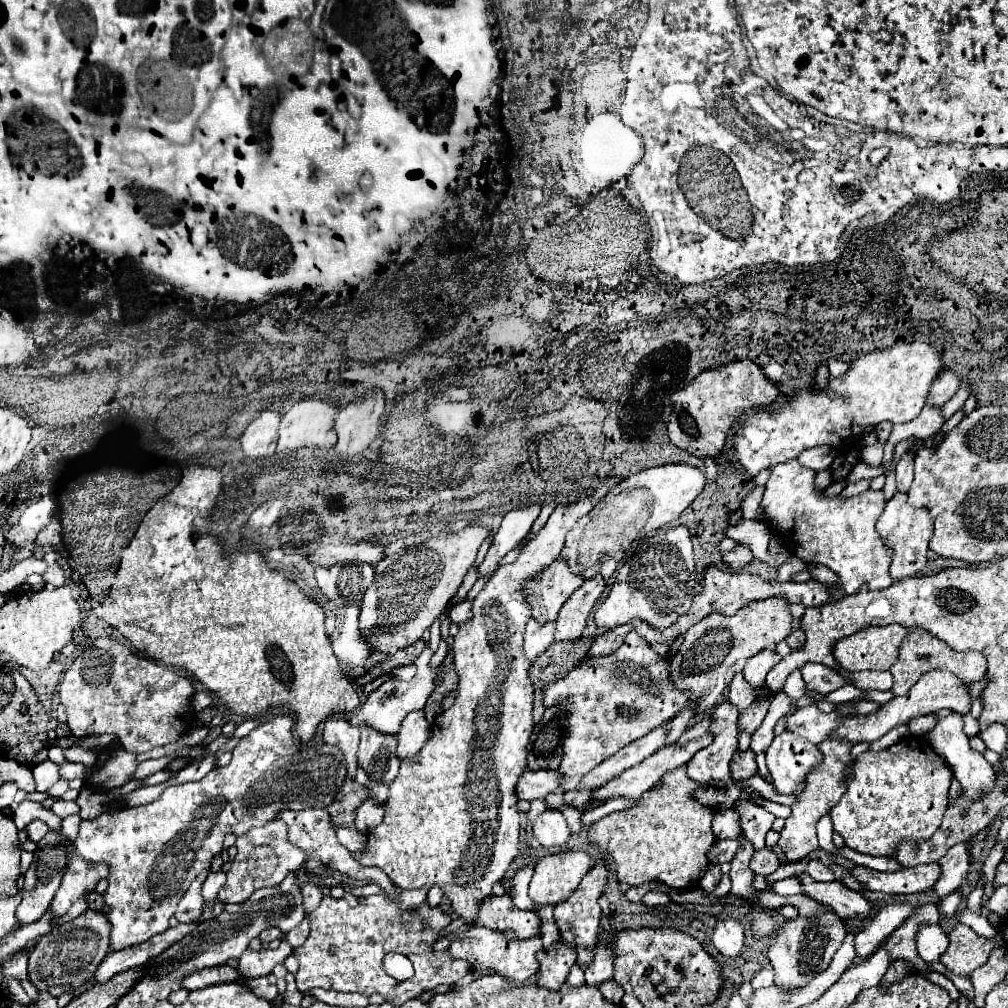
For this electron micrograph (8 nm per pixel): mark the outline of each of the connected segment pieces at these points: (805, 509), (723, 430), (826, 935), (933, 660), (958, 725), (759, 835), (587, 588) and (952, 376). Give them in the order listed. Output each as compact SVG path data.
M797 459L771 467L771 475L765 483L765 493L763 493L763 501L761 501L761 509L765 513L763 521L769 525L773 535L777 539L781 539L781 543L785 547L789 541L791 553L797 555L801 561L819 563L819 565L833 569L839 575L839 585L845 589L847 595L857 593L857 589L861 589L861 587L869 587L873 591L889 587L893 583L893 579L889 575L893 551L885 545L885 541L881 541L881 537L875 529L879 513L885 509L885 503L887 503L883 497L883 491L867 489L849 499L845 499L843 495L827 497L823 491L813 489L813 475L815 475L815 471L799 465Z
M749 359L733 361L715 369L707 369L695 377L689 385L675 391L673 411L669 417L669 439L679 449L687 449L697 457L721 455L727 431L747 409L757 409L773 403L779 395L775 383L771 383L759 365Z
M823 911L811 917L795 917L785 921L771 939L769 945L769 961L775 971L775 985L781 989L787 987L803 987L809 983L817 973L825 971L833 961L835 951L841 947L847 935L847 925L835 911Z
M913 627L909 629L909 637L905 637L905 641L901 643L901 649L899 649L899 657L897 657L897 663L889 669L891 675L893 675L893 687L891 691L895 695L905 695L915 683L917 679L927 673L927 671L933 671L933 669L945 669L945 671L951 671L955 673L957 677L961 677L965 683L971 683L971 681L981 681L985 677L985 669L987 669L987 661L981 653L977 651L965 651L965 653L959 653L955 649L951 649L949 645L945 645L945 641L933 637L931 633L927 633L925 629L921 627Z
M951 713L951 715L939 719L937 725L931 729L931 733L927 735L927 739L929 739L931 747L935 749L935 753L949 763L949 767L953 769L953 775L961 783L961 789L965 791L965 795L969 795L971 799L977 799L995 785L995 771L985 761L985 757L981 753L971 749L969 737L963 733L963 717L961 715Z
M737 799L733 809L739 813L739 823L741 823L743 833L753 841L755 847L763 847L765 833L771 829L775 815L747 799Z
M591 577L565 601L565 605L561 607L559 617L557 617L555 639L581 637L589 611L593 609L595 601L601 597L605 585L607 583L603 581L603 577Z
M945 369L943 373L939 373L937 381L933 383L933 389L929 391L927 403L931 403L931 405L933 403L939 403L939 405L947 403L955 395L959 383L961 383L959 381L959 375L955 371L951 371L951 369Z

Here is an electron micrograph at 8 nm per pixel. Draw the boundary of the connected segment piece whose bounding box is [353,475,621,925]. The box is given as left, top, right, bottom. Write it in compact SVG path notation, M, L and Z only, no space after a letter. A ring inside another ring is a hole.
M605 477L595 491L579 501L557 505L543 529L525 545L519 559L497 569L483 591L473 599L473 619L459 627L459 633L453 641L453 663L459 675L457 699L435 719L433 735L421 753L417 753L413 761L401 761L401 769L391 783L391 793L387 799L389 811L383 823L367 833L367 847L353 853L361 865L379 867L389 875L393 885L401 889L439 885L445 897L451 899L455 915L465 919L467 925L475 923L483 899L491 895L491 887L503 879L505 871L519 855L521 821L517 811L515 783L527 767L527 743L533 729L533 681L529 677L531 661L523 651L523 633L527 621L531 619L531 609L521 595L523 579L533 577L553 563L563 549L565 535L617 483L621 483L619 477Z

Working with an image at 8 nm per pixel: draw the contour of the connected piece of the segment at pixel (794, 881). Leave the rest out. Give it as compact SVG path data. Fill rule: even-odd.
M791 876L773 884L773 889L776 894L787 896L799 894L801 891L801 883L797 876Z

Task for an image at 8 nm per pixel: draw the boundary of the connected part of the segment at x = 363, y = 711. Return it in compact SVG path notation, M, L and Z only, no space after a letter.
M425 647L423 653L419 655L417 659L417 675L403 683L403 681L397 681L397 679L385 679L385 683L381 683L369 697L367 701L355 709L355 715L351 719L353 725L361 725L361 723L367 723L369 727L375 727L377 731L381 733L397 733L401 721L405 719L407 713L411 711L417 711L417 709L423 709L429 695L433 693L435 685L441 681L441 671L445 669L445 665L439 665L439 667L431 667L429 665L430 658L432 656L432 651L429 647Z

